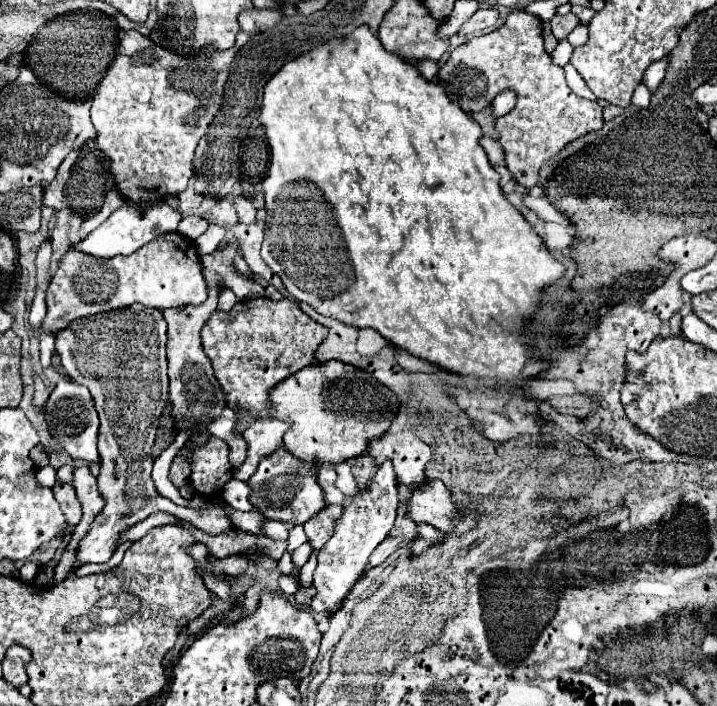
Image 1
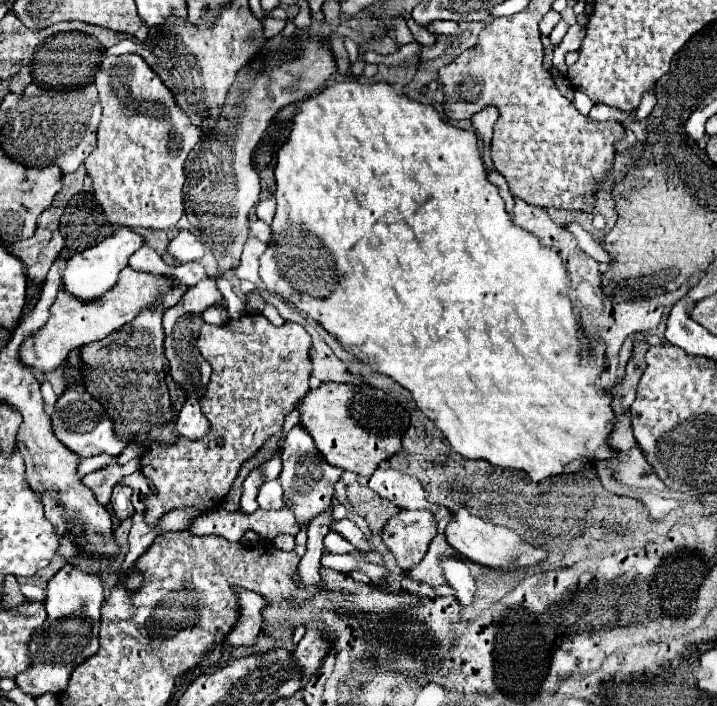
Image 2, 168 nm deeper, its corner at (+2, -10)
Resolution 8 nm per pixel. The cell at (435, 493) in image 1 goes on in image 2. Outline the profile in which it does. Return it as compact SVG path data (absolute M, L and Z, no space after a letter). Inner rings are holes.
M459 508L457 512L453 512L453 520L445 530L447 534L447 542L467 560L481 564L481 566L489 566L489 568L525 568L525 566L533 566L533 564L541 564L547 560L547 552L543 548L533 548L531 544L523 542L519 538L517 532L509 530L509 528L501 528L497 524L485 522L479 516L469 514L465 508Z

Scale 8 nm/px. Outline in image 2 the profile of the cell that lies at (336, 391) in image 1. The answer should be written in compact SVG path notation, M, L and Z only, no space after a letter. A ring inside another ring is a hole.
M323 382L317 390L311 390L301 400L299 412L301 412L303 426L313 436L313 440L315 440L317 448L321 450L321 454L325 456L325 460L329 460L329 464L333 464L341 470L349 470L349 472L355 472L355 474L361 474L361 476L371 476L381 462L399 454L403 450L401 448L401 436L409 428L409 412L399 402L395 402L391 396L387 396L383 390L377 390L369 384L355 386L355 384Z

